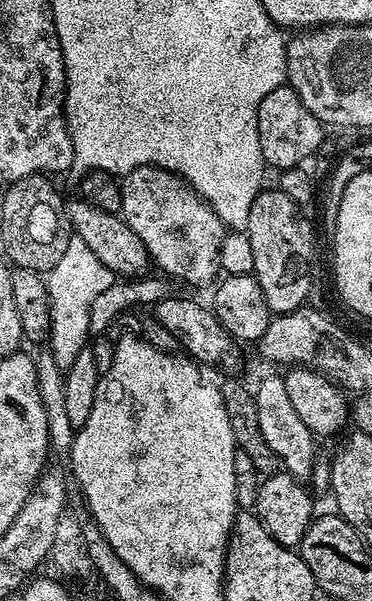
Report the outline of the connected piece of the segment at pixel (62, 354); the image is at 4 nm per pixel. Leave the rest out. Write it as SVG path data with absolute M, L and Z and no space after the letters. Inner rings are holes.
M73 238L66 245L66 253L54 265L52 271L47 272L46 284L49 297L49 317L51 319L50 350L54 361L61 369L69 368L78 353L83 351L89 342L88 309L92 299L98 297L103 290L111 287L114 276L86 245L86 241Z

